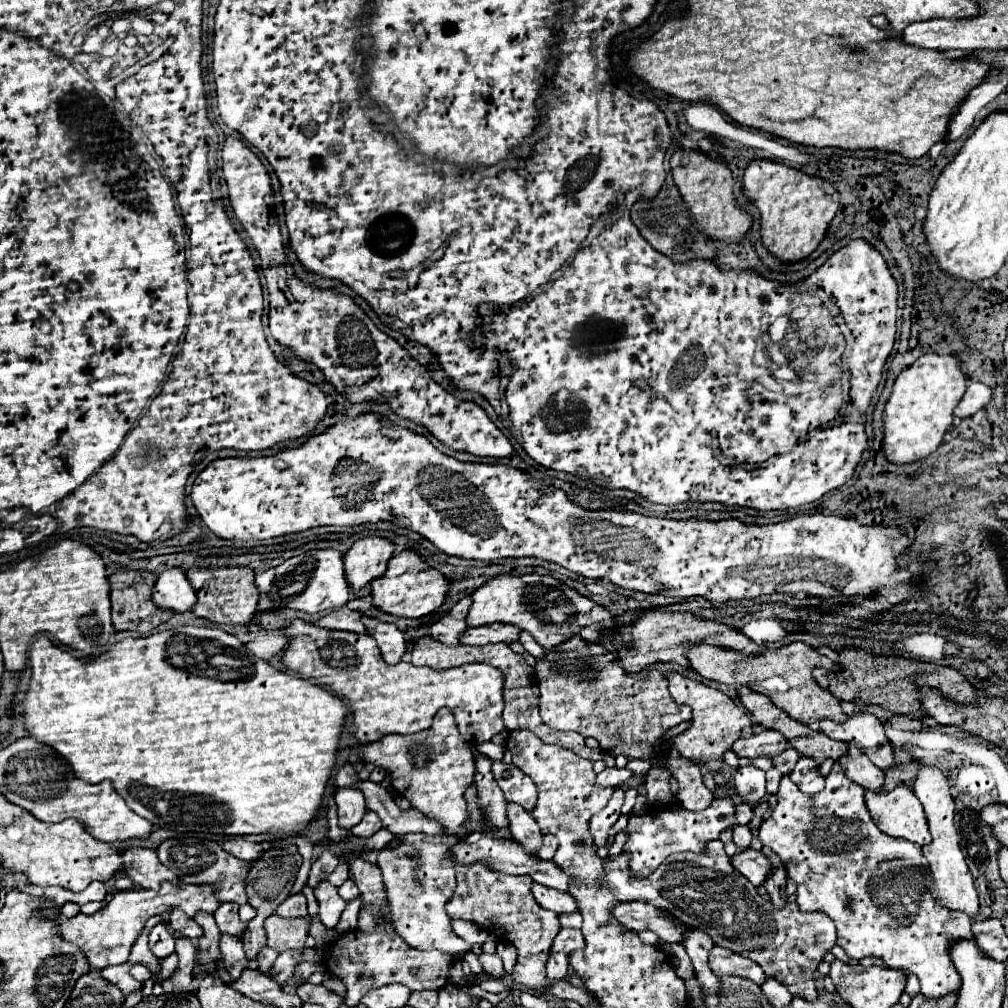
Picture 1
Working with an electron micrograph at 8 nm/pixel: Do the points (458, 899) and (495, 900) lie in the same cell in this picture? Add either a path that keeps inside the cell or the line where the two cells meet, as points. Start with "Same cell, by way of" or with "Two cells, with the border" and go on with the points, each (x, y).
Same cell, by way of (463, 909), (494, 899)

